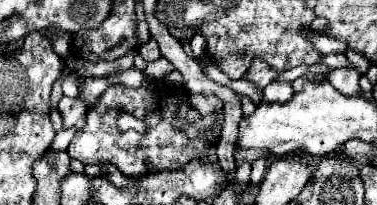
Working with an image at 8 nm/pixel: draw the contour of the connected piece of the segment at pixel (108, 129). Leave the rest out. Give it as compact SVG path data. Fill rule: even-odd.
M114 84L108 86L106 92L100 96L98 104L88 110L88 124L82 132L76 132L76 136L70 142L70 158L80 160L82 164L100 164L100 162L112 162L122 174L138 178L138 176L146 176L148 170L176 170L184 164L188 164L192 158L208 152L208 144L204 140L188 140L182 132L176 132L172 122L176 118L184 118L188 122L198 120L200 114L190 108L188 100L182 98L178 104L174 104L174 94L166 90L160 92L160 106L158 106L158 90L156 94L148 88L126 88L122 84ZM120 108L138 116L138 118L146 118L148 120L148 134L146 136L138 136L136 132L126 132L120 134L118 126L116 126L116 116L120 114Z

